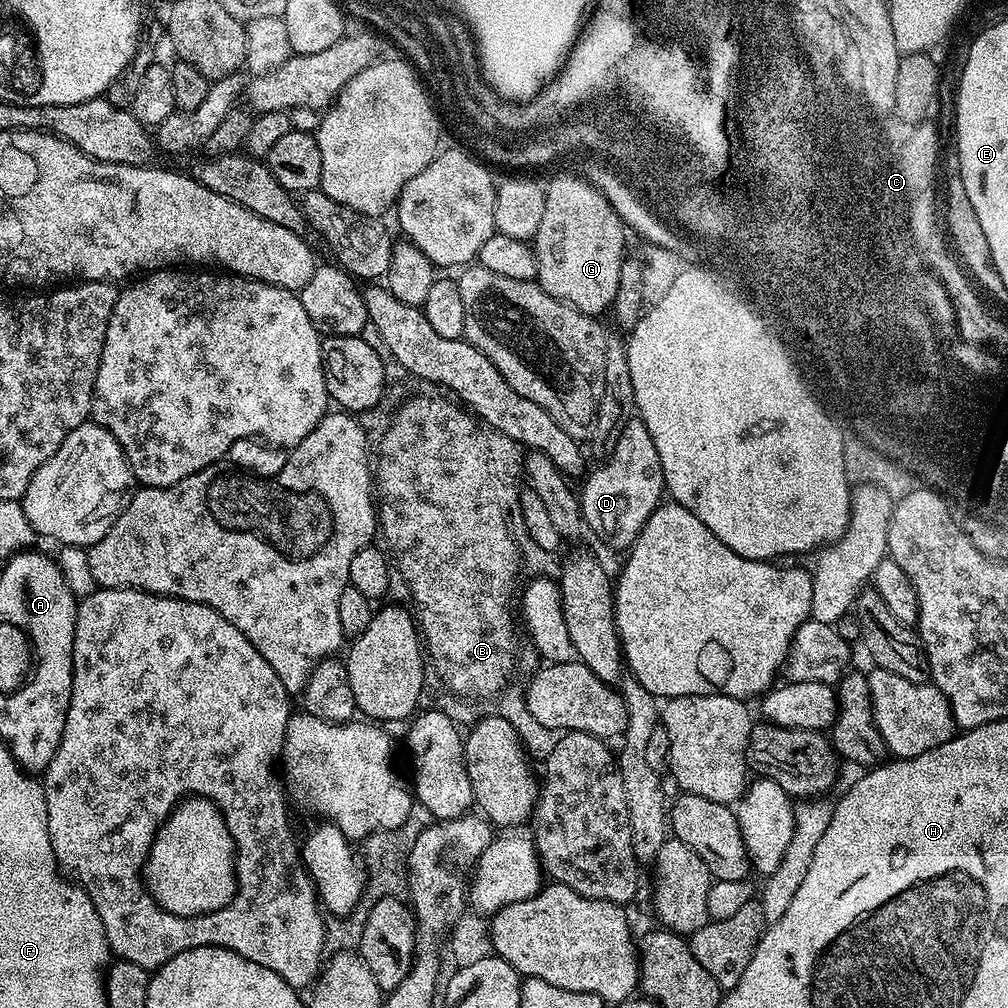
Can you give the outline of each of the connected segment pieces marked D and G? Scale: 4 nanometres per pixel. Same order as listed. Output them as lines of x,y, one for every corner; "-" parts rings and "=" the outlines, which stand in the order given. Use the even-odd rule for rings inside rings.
634,416
626,421
615,448
608,455
607,460
601,464
603,464
602,468
594,471
591,469
585,475
582,482
584,484
578,490
585,527
591,533
593,531
600,537
606,538
612,545
627,549
636,540
637,534
641,532
641,528
647,522
650,514
660,506
666,490
664,487
664,471
657,447
650,436
650,432
645,424
639,420
639,417
=
579,174
569,175
556,176
546,184
546,211
534,238
535,281
546,294
600,318
618,294
618,274
626,258
626,225
595,185

